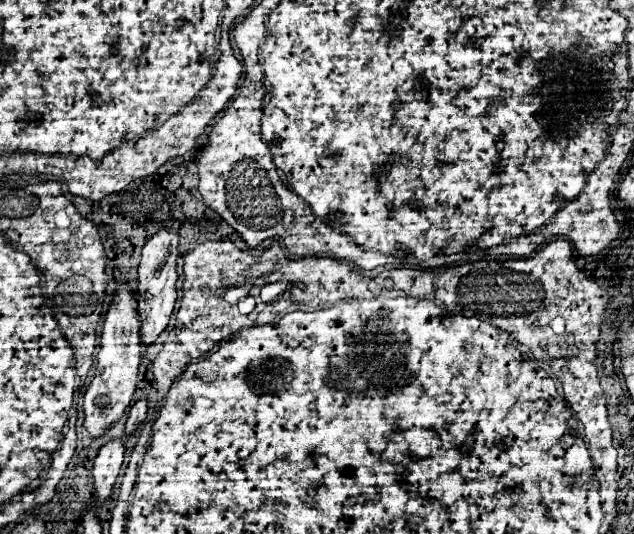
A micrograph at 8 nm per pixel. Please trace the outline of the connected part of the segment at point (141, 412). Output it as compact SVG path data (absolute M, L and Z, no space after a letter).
M142 395L138 401L134 401L134 405L130 407L130 415L128 415L128 423L126 423L126 433L134 433L134 429L138 427L138 423L144 421L148 411L148 401Z

